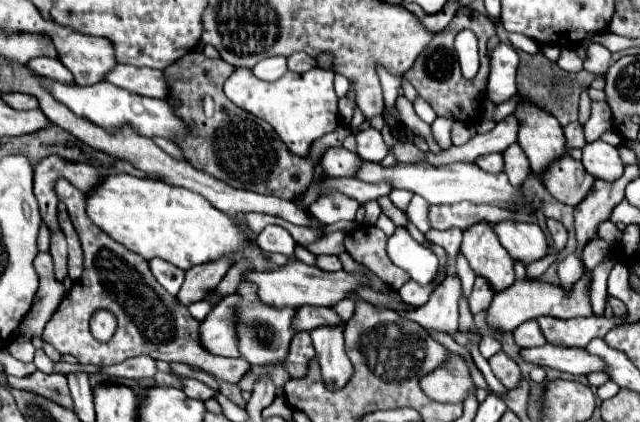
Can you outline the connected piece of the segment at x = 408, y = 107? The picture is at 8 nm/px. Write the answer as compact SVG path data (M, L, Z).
M399 95L396 101L402 123L409 128L414 135L426 139L429 150L433 153L441 153L443 150L435 143L431 133L431 126L421 120L415 113L413 105L403 95Z

